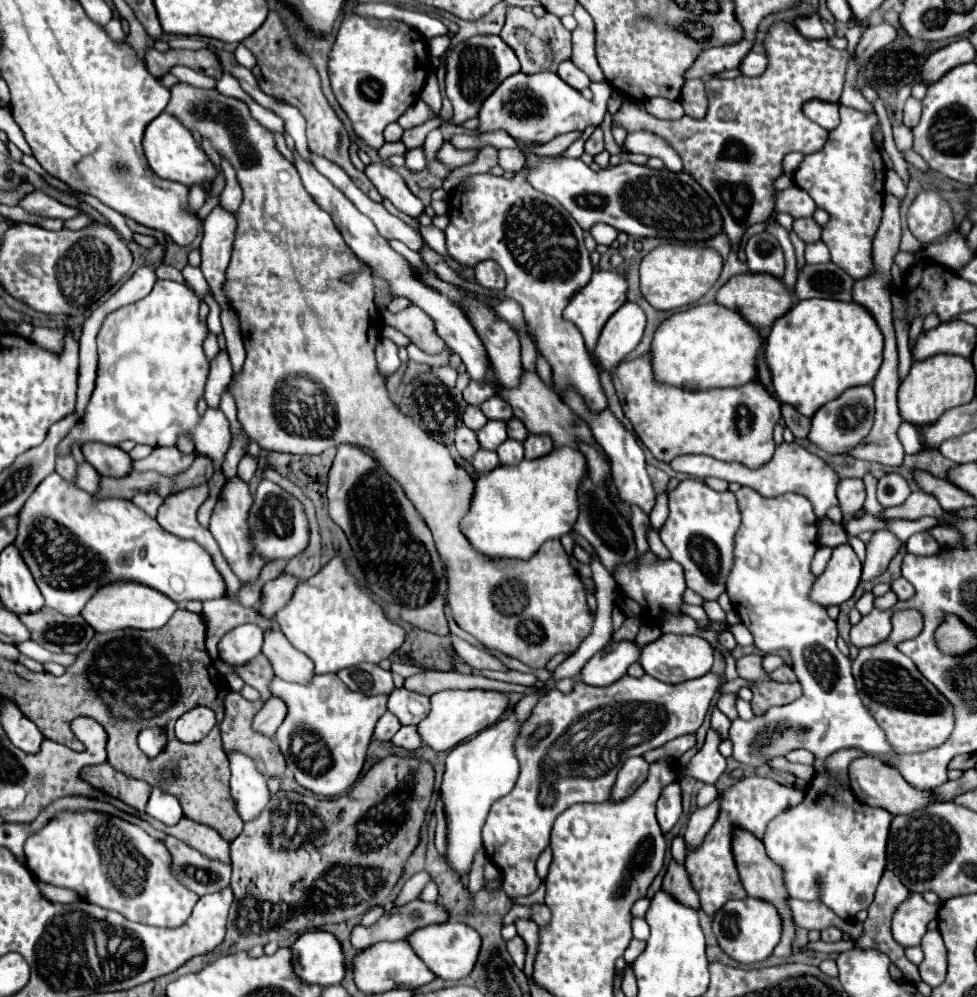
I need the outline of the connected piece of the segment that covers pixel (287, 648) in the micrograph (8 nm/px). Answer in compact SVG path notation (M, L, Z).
M280 630L264 632L262 654L270 660L274 674L284 680L310 680L314 676L314 664L300 650L292 648Z

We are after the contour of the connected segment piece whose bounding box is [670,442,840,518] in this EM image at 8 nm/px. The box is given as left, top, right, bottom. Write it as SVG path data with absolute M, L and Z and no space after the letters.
M782 442L780 446L776 446L776 452L774 452L772 460L762 464L762 466L758 466L758 468L748 468L748 466L744 466L740 462L722 462L722 460L716 460L716 458L704 456L704 454L698 454L698 456L696 454L676 456L670 462L670 466L676 472L684 472L684 474L690 474L694 478L716 476L716 478L724 478L726 482L738 482L740 486L754 488L758 494L762 494L766 498L776 498L776 496L782 496L786 492L802 494L812 502L814 512L816 512L818 518L824 518L828 508L840 506L838 494L836 494L840 476L822 458L818 458L816 454L810 454L808 450L798 446L796 442L792 442L792 444Z

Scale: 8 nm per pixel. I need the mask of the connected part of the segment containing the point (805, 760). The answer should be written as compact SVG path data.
M802 748L786 752L784 758L786 758L788 762L800 762L800 764L812 764L812 762L814 762L814 754L808 752L808 750L802 750Z

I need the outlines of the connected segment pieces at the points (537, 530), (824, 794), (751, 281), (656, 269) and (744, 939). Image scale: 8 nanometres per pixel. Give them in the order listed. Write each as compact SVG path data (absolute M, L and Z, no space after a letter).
M564 446L540 460L524 460L512 468L498 466L488 474L480 474L470 508L460 520L462 534L486 558L532 558L542 542L572 530L578 518L576 484L584 476L584 468L584 454Z
M856 750L834 752L826 760L826 776L814 778L806 790L804 802L778 814L776 820L772 820L768 824L766 834L762 838L764 846L766 846L766 854L770 856L770 860L774 864L778 864L782 868L782 878L784 878L784 886L786 886L788 894L792 898L800 898L800 900L818 900L820 898L820 902L824 902L828 908L832 908L844 920L852 920L856 912L866 910L874 900L878 880L886 866L886 840L888 840L893 818L882 808L862 804L857 798L854 798L852 790L846 788L848 764L860 756L866 756L866 754L856 752Z
M738 274L732 276L718 292L716 292L716 304L736 310L750 326L754 328L770 328L774 324L776 318L780 318L782 314L786 314L790 310L790 306L794 304L792 294L786 290L786 286L782 284L782 280L776 280L774 276L768 274Z
M666 240L642 258L640 290L656 310L676 310L698 302L718 280L722 264L724 260L720 252L702 242Z
M744 898L744 900L730 900L724 904L716 914L712 922L712 930L718 938L718 944L724 948L724 952L742 962L742 964L754 964L768 958L774 950L774 946L782 938L782 916L778 914L776 906L772 906L766 900L758 898Z

